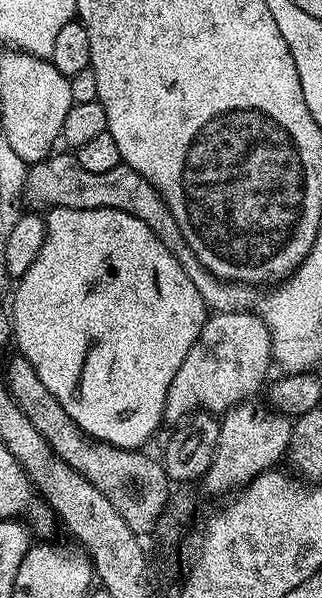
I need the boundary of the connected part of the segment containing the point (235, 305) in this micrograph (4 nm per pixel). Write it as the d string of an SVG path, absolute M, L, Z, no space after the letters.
M53 154L47 160L29 167L28 177L24 183L24 196L32 204L44 204L50 208L77 208L78 210L94 210L95 208L109 208L122 210L150 226L154 234L178 258L182 270L186 270L186 278L194 282L198 294L202 294L205 308L213 313L234 314L255 309L258 304L257 285L243 284L233 280L220 280L190 250L186 238L182 238L182 230L178 230L178 222L174 222L174 214L170 214L170 206L158 194L158 190L146 178L142 178L133 168L121 166L114 170L106 170L106 174L90 174L90 170L82 170L75 155L59 156Z

